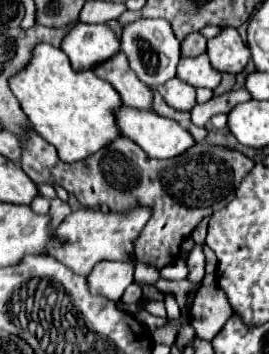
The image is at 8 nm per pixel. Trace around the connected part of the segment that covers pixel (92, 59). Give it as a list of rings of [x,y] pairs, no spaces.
[[[77,22],[61,42],[61,50],[69,56],[75,70],[93,68],[105,62],[119,50],[119,40],[107,24],[83,24]]]

